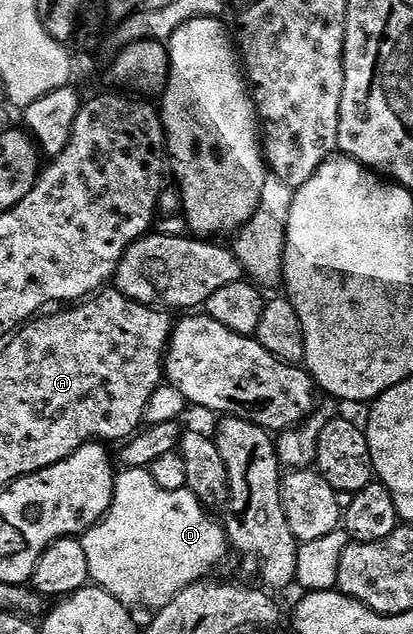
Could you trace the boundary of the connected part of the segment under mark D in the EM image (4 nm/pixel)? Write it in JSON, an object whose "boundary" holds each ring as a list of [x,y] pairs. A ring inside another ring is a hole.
{"boundary":[[[124,467],[117,474],[110,509],[82,536],[86,562],[90,564],[89,580],[129,609],[166,606],[182,589],[211,576],[208,574],[223,561],[224,554],[229,554],[230,544],[223,526],[208,515],[209,508],[187,487],[162,489],[149,468]]]}

